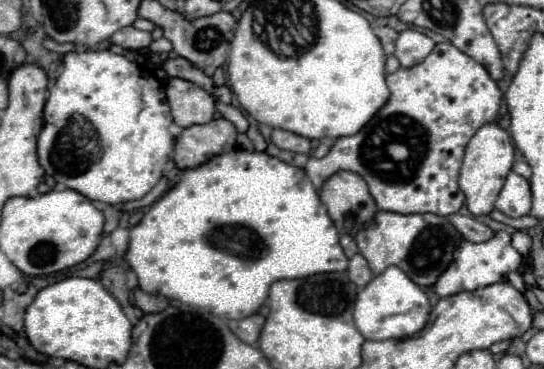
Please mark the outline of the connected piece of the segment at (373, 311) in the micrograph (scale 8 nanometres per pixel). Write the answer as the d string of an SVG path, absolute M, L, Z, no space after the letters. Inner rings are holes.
M389 266L359 292L355 302L355 326L365 336L365 340L407 338L425 326L429 312L431 306L427 294L417 284L413 284L413 280L409 280L401 268Z

